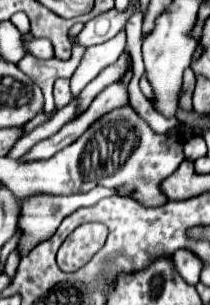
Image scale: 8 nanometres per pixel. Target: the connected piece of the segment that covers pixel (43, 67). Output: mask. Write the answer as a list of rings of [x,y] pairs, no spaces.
[[[75,43],[73,45],[72,58],[70,60],[38,60],[32,54],[28,54],[26,58],[20,60],[20,70],[26,72],[40,88],[44,95],[43,112],[50,114],[54,112],[54,97],[52,95],[52,84],[58,78],[70,78],[76,70],[76,66],[80,64],[80,58],[83,57],[86,48]]]

